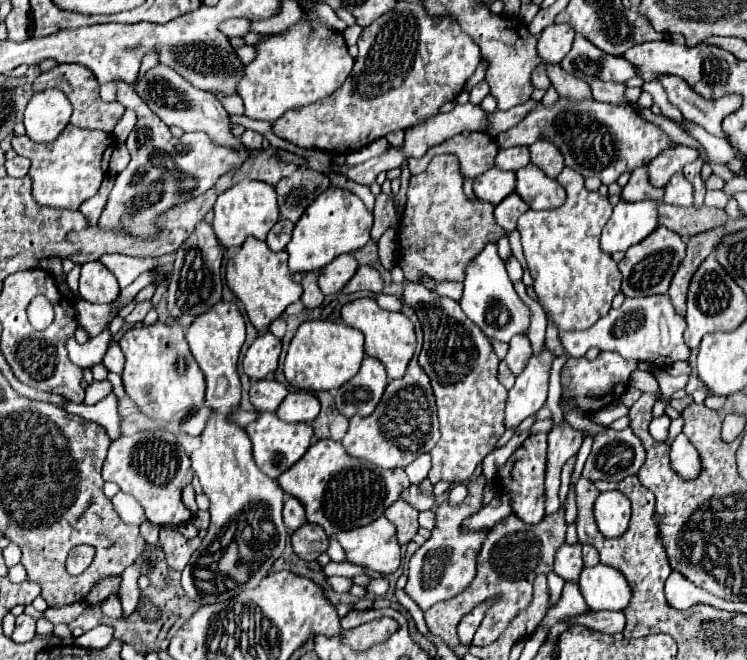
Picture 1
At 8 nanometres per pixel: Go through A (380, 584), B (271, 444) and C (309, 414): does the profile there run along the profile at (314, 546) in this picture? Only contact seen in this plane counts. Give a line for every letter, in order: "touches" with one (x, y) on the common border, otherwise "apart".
A: apart
B: apart
C: apart

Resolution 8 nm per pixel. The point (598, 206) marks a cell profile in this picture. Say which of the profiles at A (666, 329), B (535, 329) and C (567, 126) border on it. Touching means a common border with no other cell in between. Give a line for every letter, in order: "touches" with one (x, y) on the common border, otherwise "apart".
A: touches (586, 328)
B: touches (543, 310)
C: touches (576, 170)

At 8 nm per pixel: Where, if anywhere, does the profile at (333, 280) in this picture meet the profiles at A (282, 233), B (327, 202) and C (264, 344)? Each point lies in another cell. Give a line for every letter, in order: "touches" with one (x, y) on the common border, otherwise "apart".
A: apart
B: touches (333, 260)
C: apart

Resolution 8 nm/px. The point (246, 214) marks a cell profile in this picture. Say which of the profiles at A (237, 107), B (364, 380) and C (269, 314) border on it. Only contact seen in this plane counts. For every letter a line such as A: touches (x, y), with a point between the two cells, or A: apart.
A: apart
B: apart
C: touches (250, 236)

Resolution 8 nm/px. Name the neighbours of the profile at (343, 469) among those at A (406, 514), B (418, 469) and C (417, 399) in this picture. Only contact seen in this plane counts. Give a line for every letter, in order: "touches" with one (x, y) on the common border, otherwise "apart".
A: touches (391, 504)
B: touches (407, 476)
C: touches (366, 460)

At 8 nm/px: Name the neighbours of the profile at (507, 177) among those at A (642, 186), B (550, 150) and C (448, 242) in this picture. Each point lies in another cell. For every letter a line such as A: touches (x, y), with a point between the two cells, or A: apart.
A: apart
B: apart
C: touches (486, 201)

